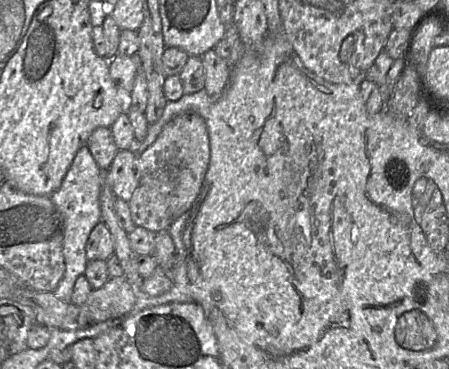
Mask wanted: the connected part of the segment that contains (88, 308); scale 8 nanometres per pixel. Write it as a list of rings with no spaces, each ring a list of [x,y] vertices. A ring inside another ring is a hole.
[[[123,275],[110,278],[101,288],[93,289],[80,308],[88,323],[96,323],[124,318],[135,303],[136,295]]]

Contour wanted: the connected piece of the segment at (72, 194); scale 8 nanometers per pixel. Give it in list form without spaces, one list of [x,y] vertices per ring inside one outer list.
[[[84,145],[78,150],[61,186],[50,196],[64,221],[63,255],[65,272],[56,289],[52,292],[56,298],[63,302],[71,302],[75,281],[80,275],[84,275],[88,263],[86,243],[91,231],[101,220],[99,197],[103,172],[94,160],[88,146]]]

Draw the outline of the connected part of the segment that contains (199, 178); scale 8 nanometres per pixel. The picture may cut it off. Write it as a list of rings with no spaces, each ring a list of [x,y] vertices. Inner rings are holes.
[[[183,113],[169,121],[145,151],[137,153],[135,170],[140,185],[155,187],[164,196],[172,222],[192,205],[202,188],[210,160],[207,134],[200,115]]]

